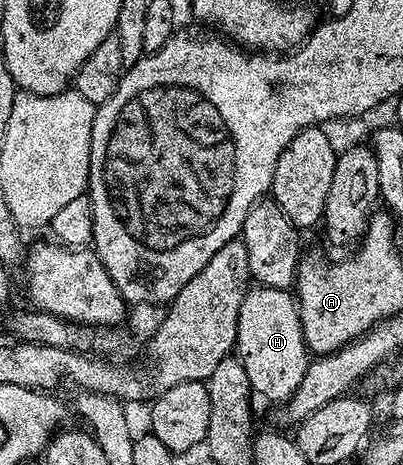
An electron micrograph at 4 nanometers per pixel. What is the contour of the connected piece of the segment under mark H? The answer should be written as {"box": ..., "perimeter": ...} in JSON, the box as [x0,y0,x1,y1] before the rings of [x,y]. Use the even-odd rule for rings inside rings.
{"box":[234,285,310,403],"perimeter":[[[256,285],[245,292],[242,311],[238,311],[238,335],[234,353],[239,357],[242,367],[246,367],[246,375],[250,378],[253,394],[260,396],[261,393],[268,401],[283,403],[290,399],[290,395],[294,395],[294,391],[298,391],[302,383],[302,375],[306,375],[308,370],[310,354],[302,335],[300,306],[289,290]]]}

